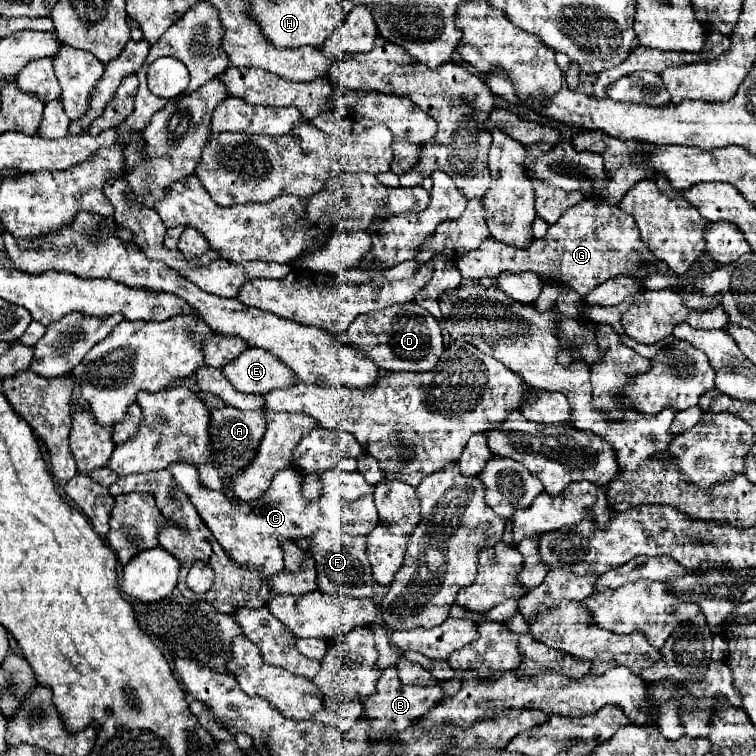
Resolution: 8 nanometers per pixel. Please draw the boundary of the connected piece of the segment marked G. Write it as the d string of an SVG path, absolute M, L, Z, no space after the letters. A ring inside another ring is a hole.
M589 199L567 209L563 219L559 219L555 225L549 225L545 239L531 241L529 249L515 249L489 237L481 243L479 249L461 255L457 259L457 269L465 279L495 277L501 271L533 271L543 279L543 283L567 283L581 297L619 273L645 279L653 271L669 271L663 261L655 261L645 249L637 223L631 215L607 203L595 205Z

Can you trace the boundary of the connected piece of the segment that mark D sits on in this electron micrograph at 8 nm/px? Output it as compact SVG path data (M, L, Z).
M415 301L359 315L359 319L351 323L347 333L337 337L337 341L359 349L383 371L433 371L443 353L443 337L439 323L433 315L429 315L427 309L423 309Z

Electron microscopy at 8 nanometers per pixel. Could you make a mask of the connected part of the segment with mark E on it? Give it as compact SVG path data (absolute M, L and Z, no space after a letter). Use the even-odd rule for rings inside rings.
M255 347L247 349L227 367L223 367L223 373L237 391L251 395L265 395L273 389L289 387L297 381L295 373L285 363L281 363L269 351Z

